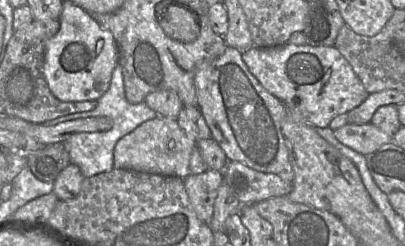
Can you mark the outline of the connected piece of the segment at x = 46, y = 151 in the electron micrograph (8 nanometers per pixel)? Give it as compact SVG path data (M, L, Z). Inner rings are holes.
M62 142L26 154L26 165L43 182L54 182L70 163L69 153Z

